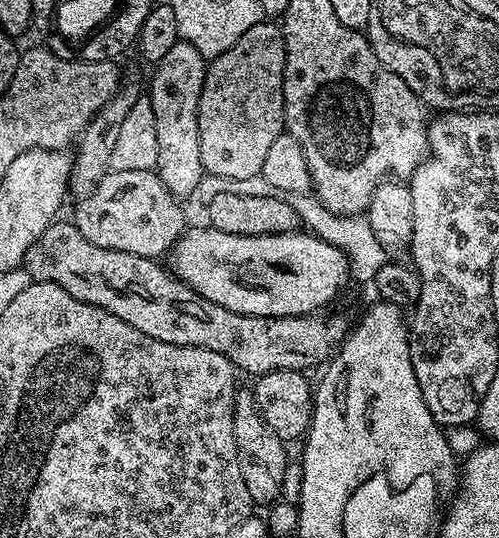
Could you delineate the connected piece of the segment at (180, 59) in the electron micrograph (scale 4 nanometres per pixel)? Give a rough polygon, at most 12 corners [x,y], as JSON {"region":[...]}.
{"region":[[179,40],[153,67],[156,173],[179,200],[204,179],[207,59]]}

